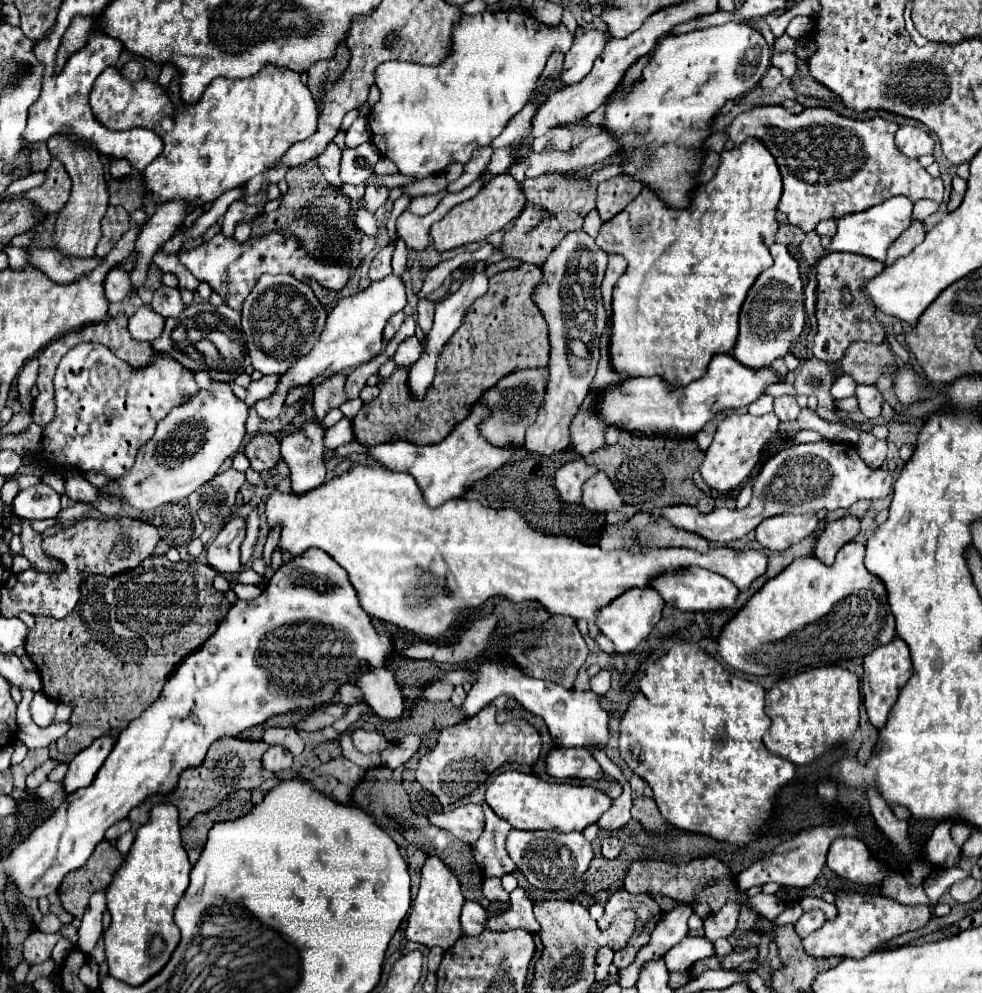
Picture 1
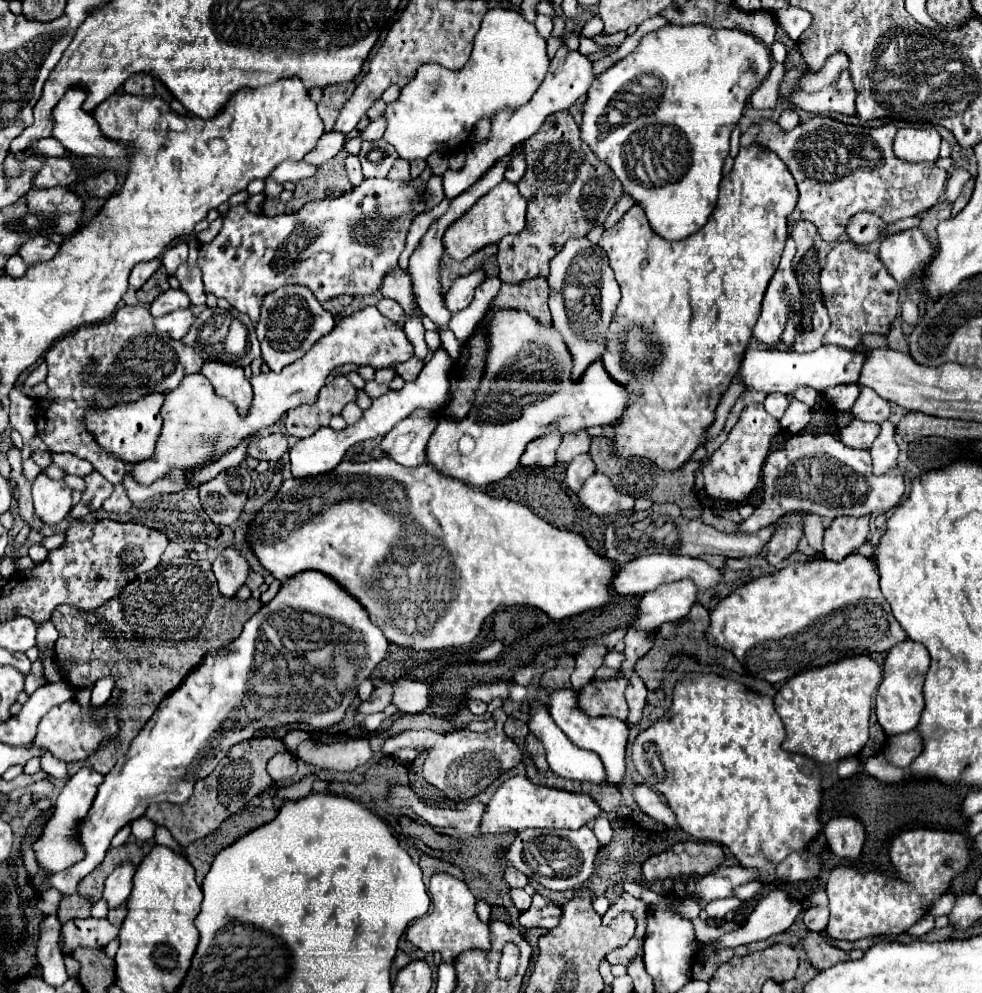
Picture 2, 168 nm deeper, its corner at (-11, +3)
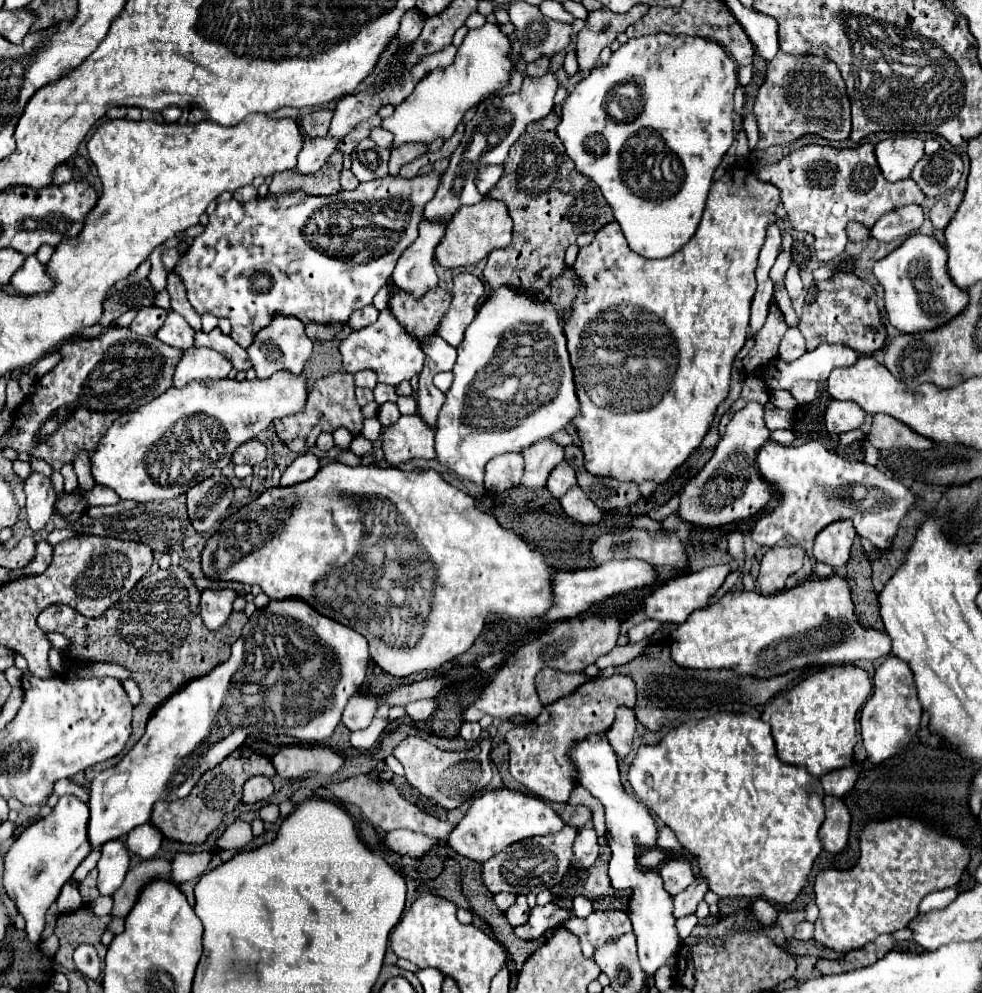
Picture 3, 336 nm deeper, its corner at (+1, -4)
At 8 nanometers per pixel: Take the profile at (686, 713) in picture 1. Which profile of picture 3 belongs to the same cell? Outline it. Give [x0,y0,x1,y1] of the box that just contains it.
[628,713,824,903]

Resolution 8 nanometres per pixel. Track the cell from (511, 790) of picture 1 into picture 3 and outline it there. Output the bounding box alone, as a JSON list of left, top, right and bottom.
[448,787,564,863]

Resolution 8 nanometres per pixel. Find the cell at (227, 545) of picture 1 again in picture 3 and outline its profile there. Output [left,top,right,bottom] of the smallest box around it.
[200,589,236,631]

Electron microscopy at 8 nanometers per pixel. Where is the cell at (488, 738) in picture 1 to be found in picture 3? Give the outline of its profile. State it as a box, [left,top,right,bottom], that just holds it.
[394,737,492,811]

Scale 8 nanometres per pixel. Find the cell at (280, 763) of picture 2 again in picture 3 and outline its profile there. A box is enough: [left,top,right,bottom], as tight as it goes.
[242,777,274,805]

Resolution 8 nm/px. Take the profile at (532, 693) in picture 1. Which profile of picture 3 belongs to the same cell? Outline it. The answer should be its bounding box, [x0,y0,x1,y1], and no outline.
[572,735,680,975]

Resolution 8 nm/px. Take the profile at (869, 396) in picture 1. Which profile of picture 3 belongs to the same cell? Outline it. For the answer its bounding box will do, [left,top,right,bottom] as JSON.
[824,399,866,433]

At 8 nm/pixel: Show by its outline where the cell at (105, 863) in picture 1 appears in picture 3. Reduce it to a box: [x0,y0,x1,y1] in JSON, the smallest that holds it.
[78,869,100,903]

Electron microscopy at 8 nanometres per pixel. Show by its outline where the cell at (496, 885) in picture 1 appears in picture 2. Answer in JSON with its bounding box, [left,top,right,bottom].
[510,888,532,912]

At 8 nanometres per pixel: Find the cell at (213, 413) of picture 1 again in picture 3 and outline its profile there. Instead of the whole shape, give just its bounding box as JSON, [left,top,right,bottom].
[174,347,232,387]

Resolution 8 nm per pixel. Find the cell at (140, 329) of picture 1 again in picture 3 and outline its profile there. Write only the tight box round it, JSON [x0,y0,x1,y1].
[156,311,194,351]

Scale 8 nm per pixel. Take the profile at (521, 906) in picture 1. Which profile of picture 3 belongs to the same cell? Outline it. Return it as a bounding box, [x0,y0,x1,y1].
[514,903,572,939]

